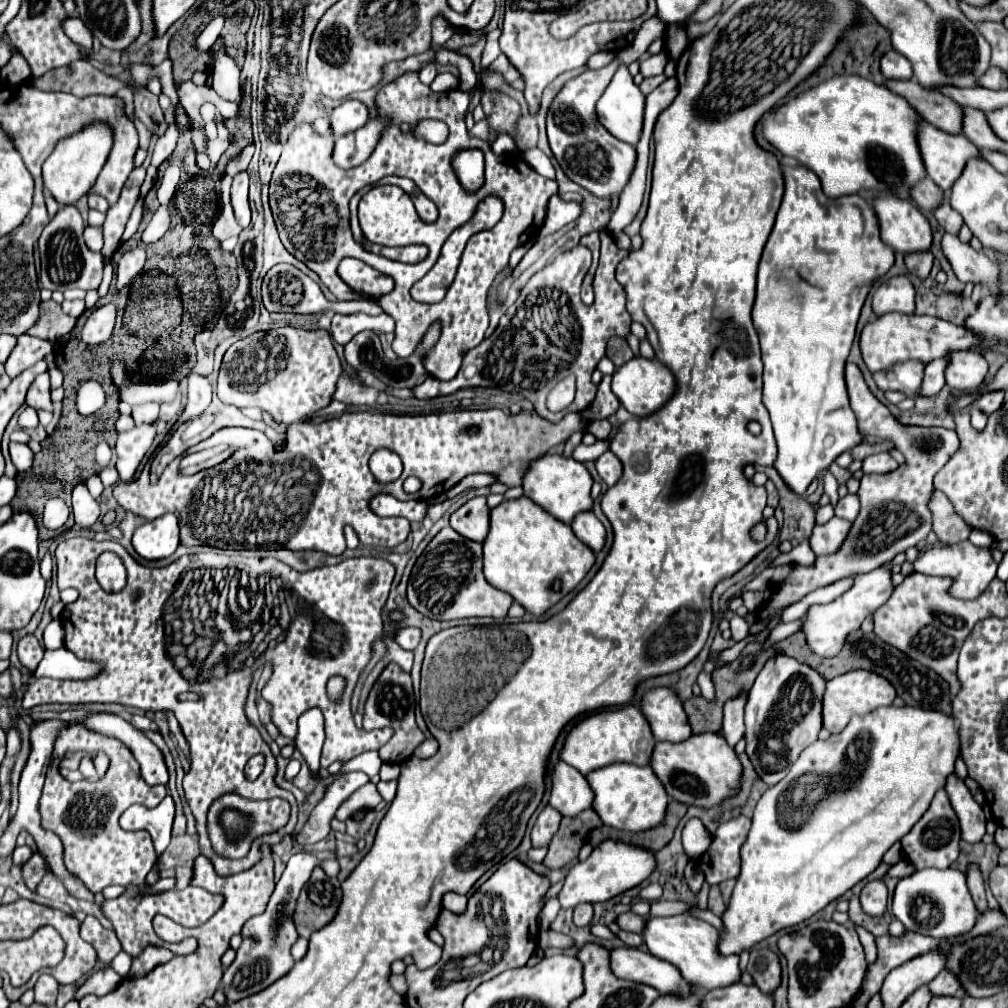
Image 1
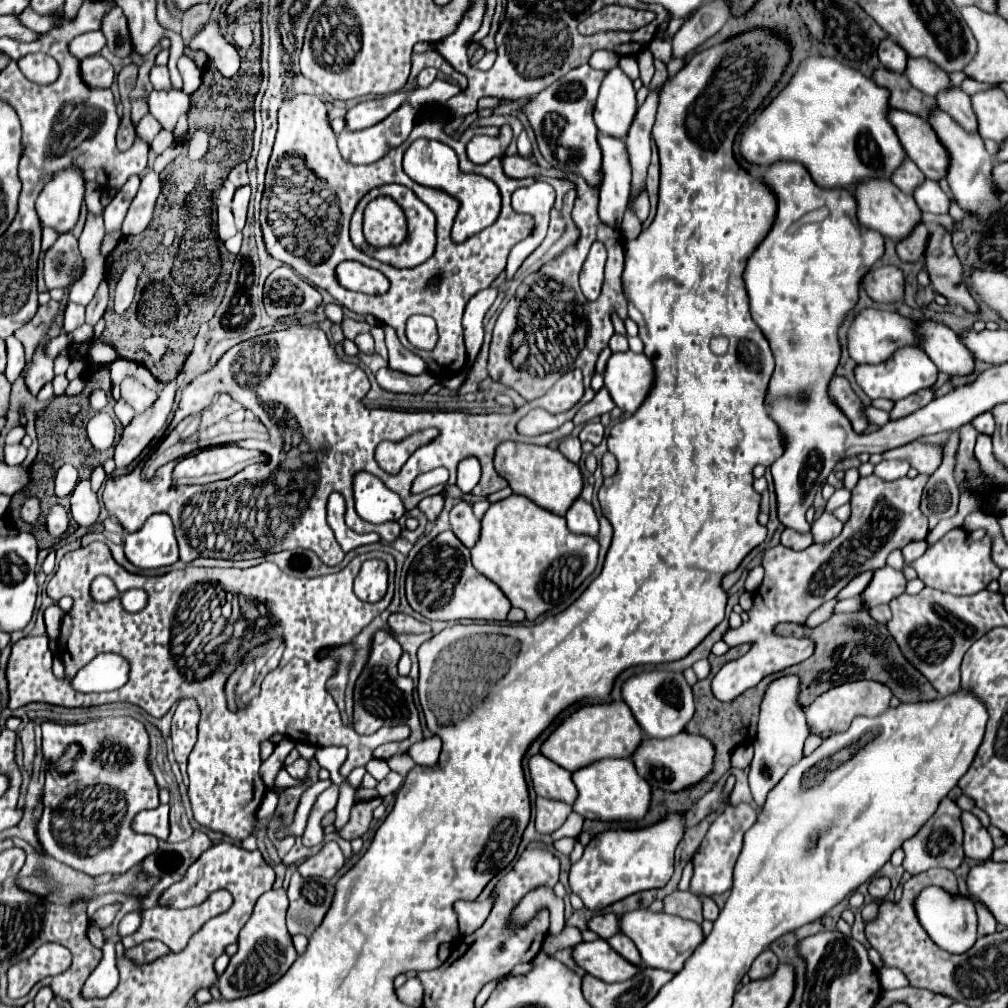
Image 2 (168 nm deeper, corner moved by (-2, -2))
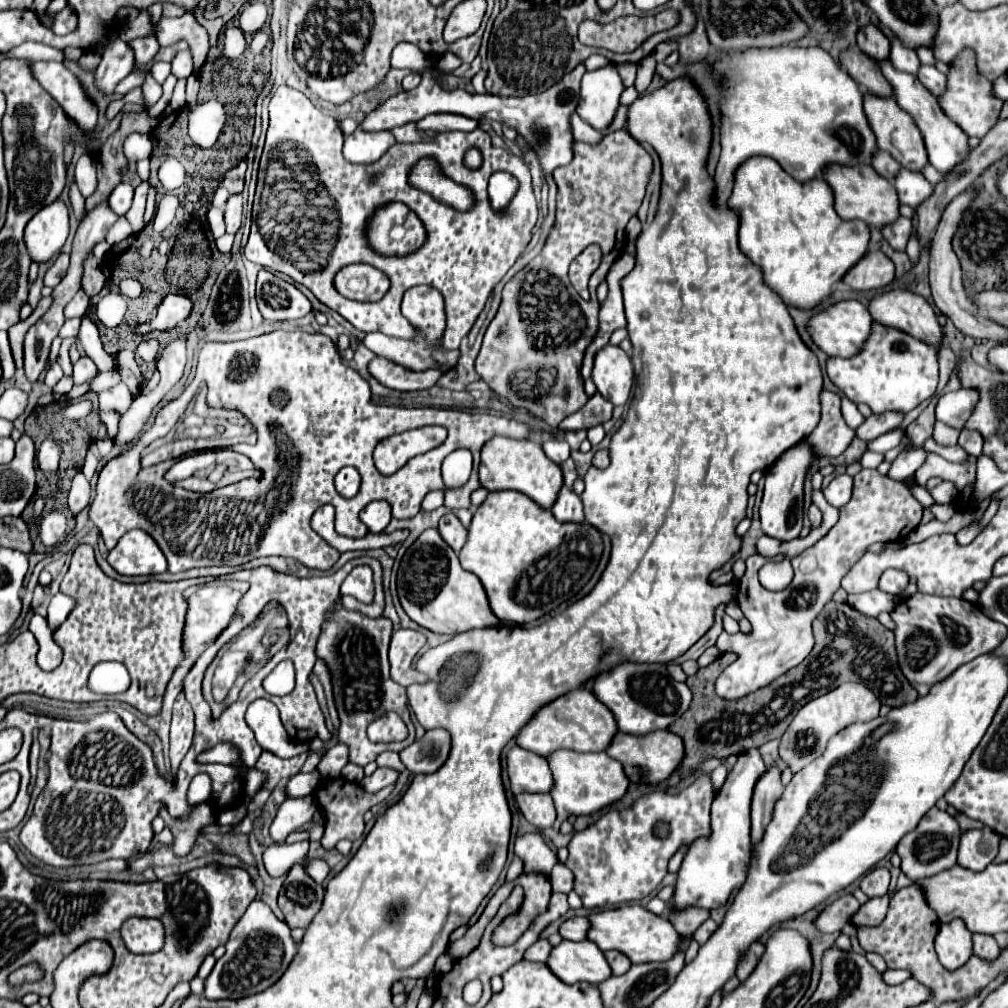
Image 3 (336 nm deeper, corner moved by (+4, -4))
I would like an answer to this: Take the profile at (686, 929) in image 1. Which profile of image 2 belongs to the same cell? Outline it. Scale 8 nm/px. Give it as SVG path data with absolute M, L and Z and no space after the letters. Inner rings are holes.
M649 910L625 912L621 916L621 932L627 934L637 944L645 966L663 968L663 970L673 972L673 974L677 974L683 968L685 960L705 940L703 928L697 922L683 920L679 916L671 916L665 912L649 912Z

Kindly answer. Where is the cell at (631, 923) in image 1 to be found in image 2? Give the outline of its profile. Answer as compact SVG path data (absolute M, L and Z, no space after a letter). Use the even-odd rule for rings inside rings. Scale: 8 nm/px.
M605 912L605 914L597 914L589 920L589 930L597 932L603 940L611 938L613 934L619 934L619 916L617 914L611 914L611 912Z

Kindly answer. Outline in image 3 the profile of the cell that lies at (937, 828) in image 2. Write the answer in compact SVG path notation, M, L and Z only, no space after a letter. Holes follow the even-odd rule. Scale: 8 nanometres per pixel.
M931 808L919 826L909 832L897 846L897 854L901 856L901 870L907 878L919 880L919 878L929 878L933 874L939 874L941 870L953 868L957 864L957 848L959 848L959 838L961 838L961 828L953 816L939 808Z

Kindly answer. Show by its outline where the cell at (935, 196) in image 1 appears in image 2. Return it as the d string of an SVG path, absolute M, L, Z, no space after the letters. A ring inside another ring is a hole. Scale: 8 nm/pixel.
M907 158L907 162L903 162L903 166L893 174L891 178L895 182L897 188L901 188L901 192L907 192L907 194L913 194L913 190L925 182L925 176L923 172L919 172L919 168Z

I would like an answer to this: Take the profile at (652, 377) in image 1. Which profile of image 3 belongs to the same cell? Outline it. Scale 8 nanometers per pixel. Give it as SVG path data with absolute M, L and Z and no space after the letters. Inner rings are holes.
M607 344L595 354L591 380L605 400L611 400L615 406L623 406L633 388L631 358L619 346Z

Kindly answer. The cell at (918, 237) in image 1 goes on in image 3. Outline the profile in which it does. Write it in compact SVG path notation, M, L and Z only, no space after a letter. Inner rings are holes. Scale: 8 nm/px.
M861 164L861 166L829 166L823 174L825 182L833 190L835 198L835 210L841 218L845 220L863 220L869 226L885 226L897 220L899 216L899 200L893 184L885 178L881 178L871 164Z

